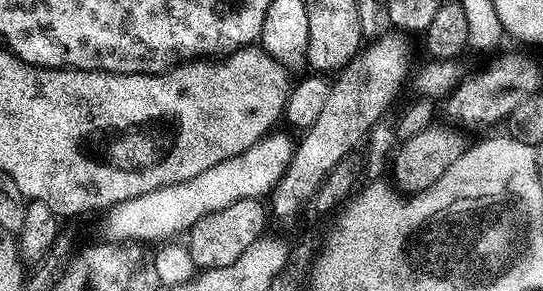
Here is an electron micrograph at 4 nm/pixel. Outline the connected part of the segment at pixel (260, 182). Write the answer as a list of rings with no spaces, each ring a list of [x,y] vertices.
[[[275,135],[262,136],[253,146],[249,146],[249,150],[241,150],[241,154],[225,158],[225,162],[217,162],[217,166],[209,166],[209,170],[197,174],[197,178],[189,178],[173,186],[161,186],[157,190],[149,190],[149,194],[141,194],[137,198],[129,198],[125,202],[114,204],[105,212],[107,221],[104,222],[103,228],[107,231],[106,239],[111,242],[143,242],[141,240],[167,242],[190,232],[191,227],[199,219],[205,214],[213,214],[213,210],[225,210],[225,206],[233,206],[233,202],[241,202],[245,198],[257,200],[270,197],[271,191],[285,174],[296,147],[289,137]]]

